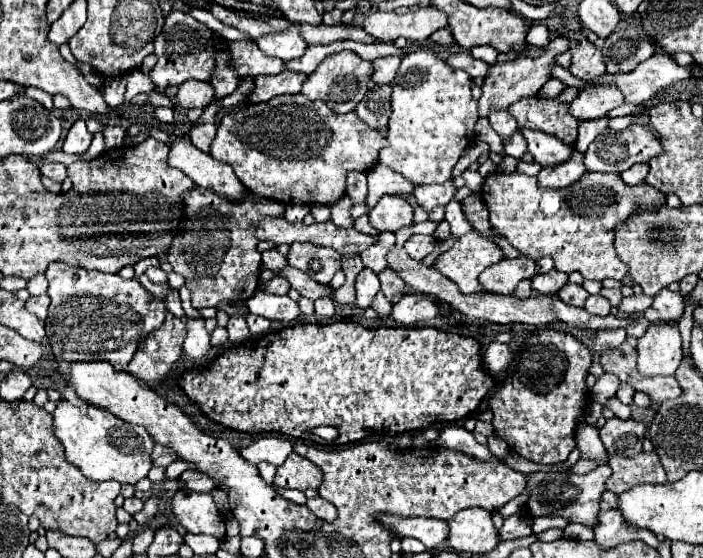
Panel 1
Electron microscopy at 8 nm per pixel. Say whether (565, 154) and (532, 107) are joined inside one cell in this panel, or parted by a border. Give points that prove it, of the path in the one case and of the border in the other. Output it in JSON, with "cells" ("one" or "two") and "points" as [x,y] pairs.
{"cells":"two","points":[[518,127],[525,127],[528,129],[538,130],[550,135],[555,135],[557,138],[559,138],[561,142],[564,142],[566,145],[574,147]]}

